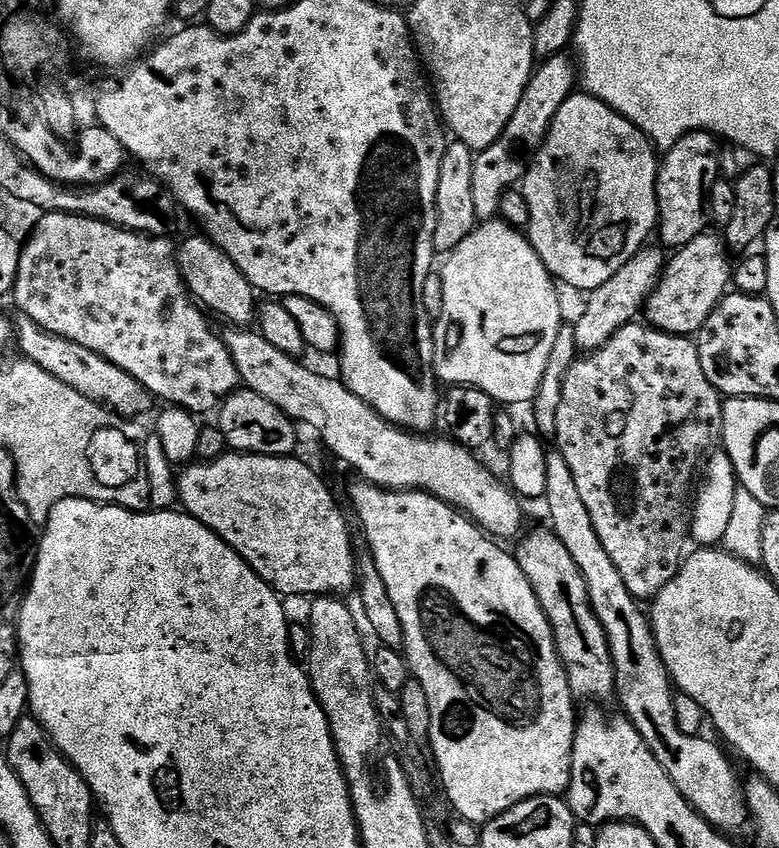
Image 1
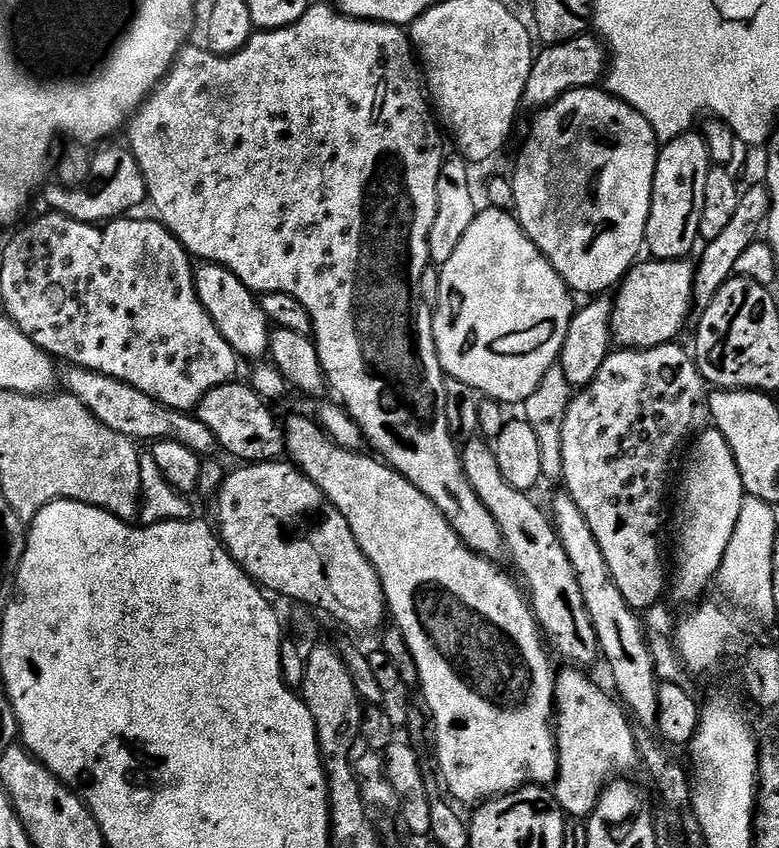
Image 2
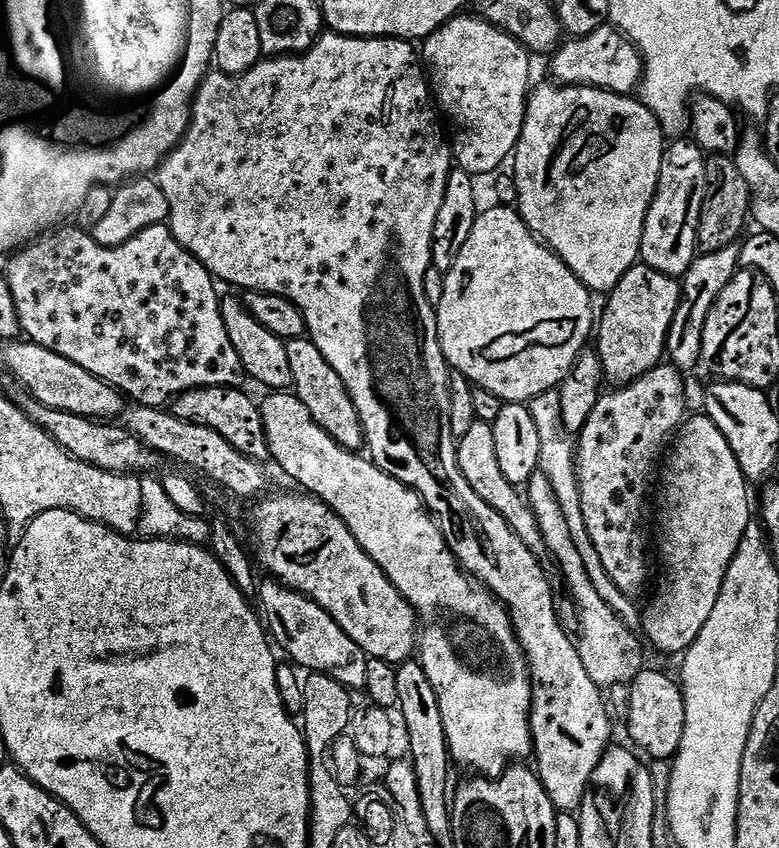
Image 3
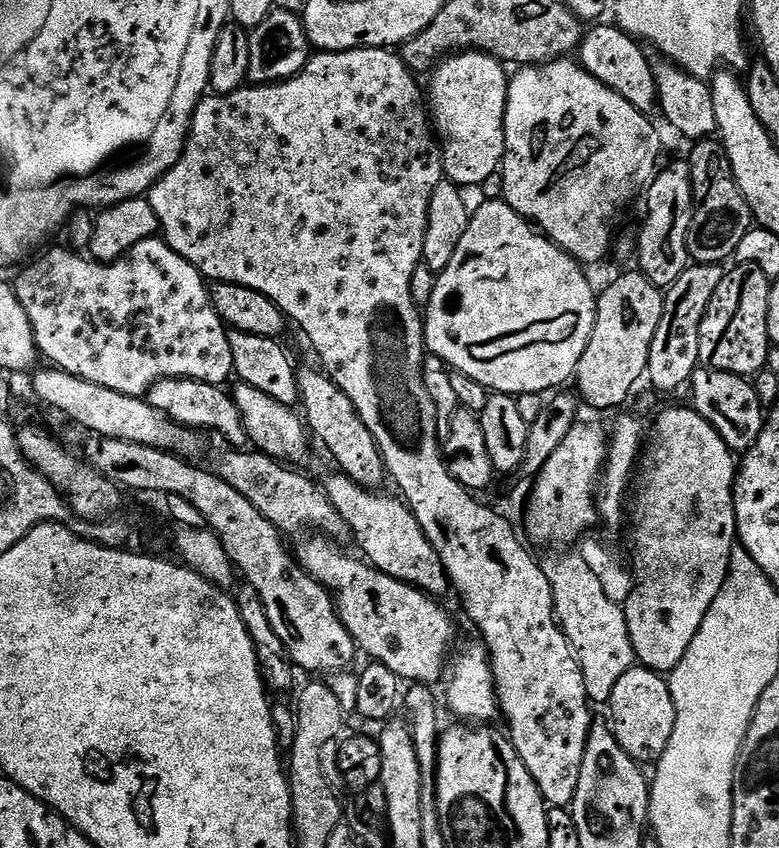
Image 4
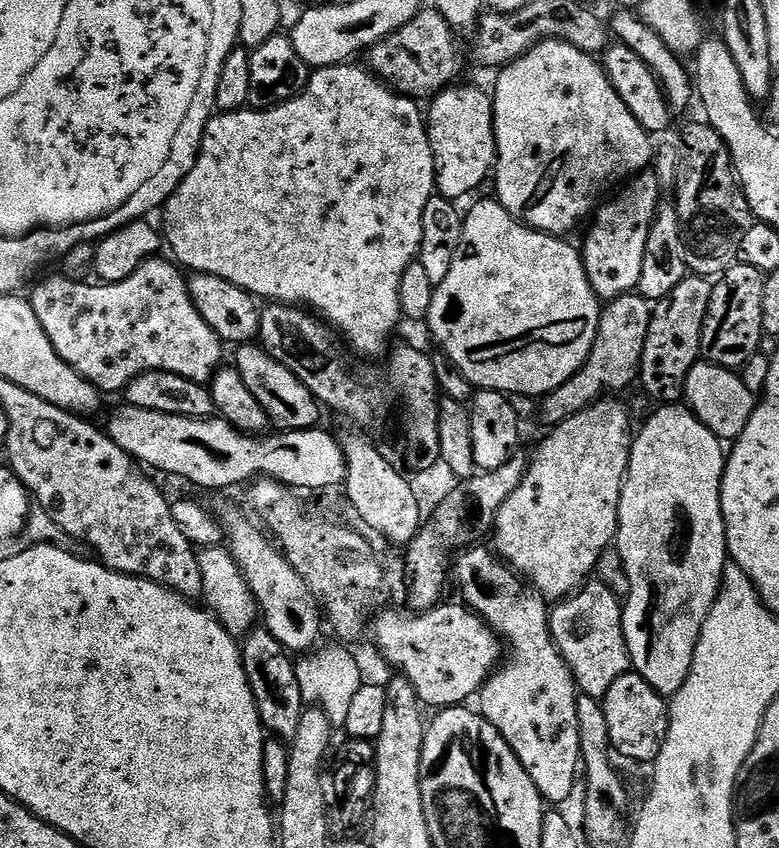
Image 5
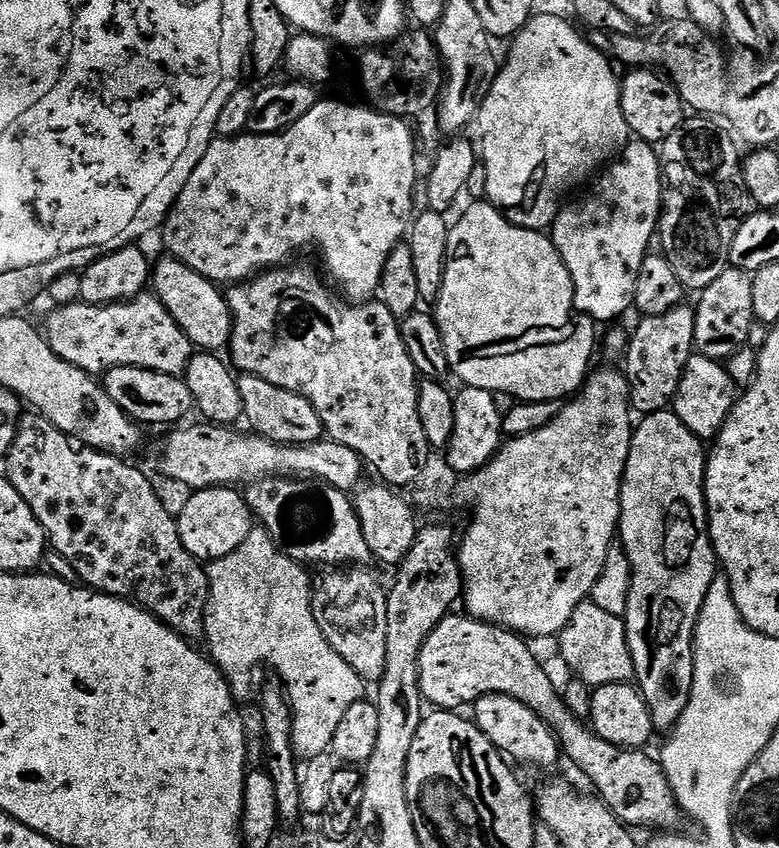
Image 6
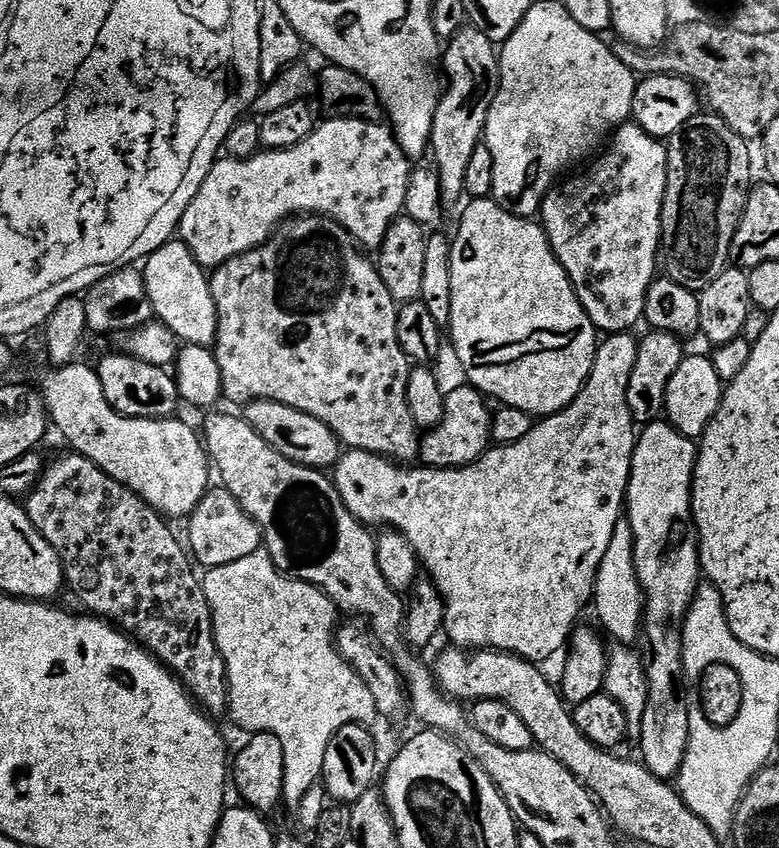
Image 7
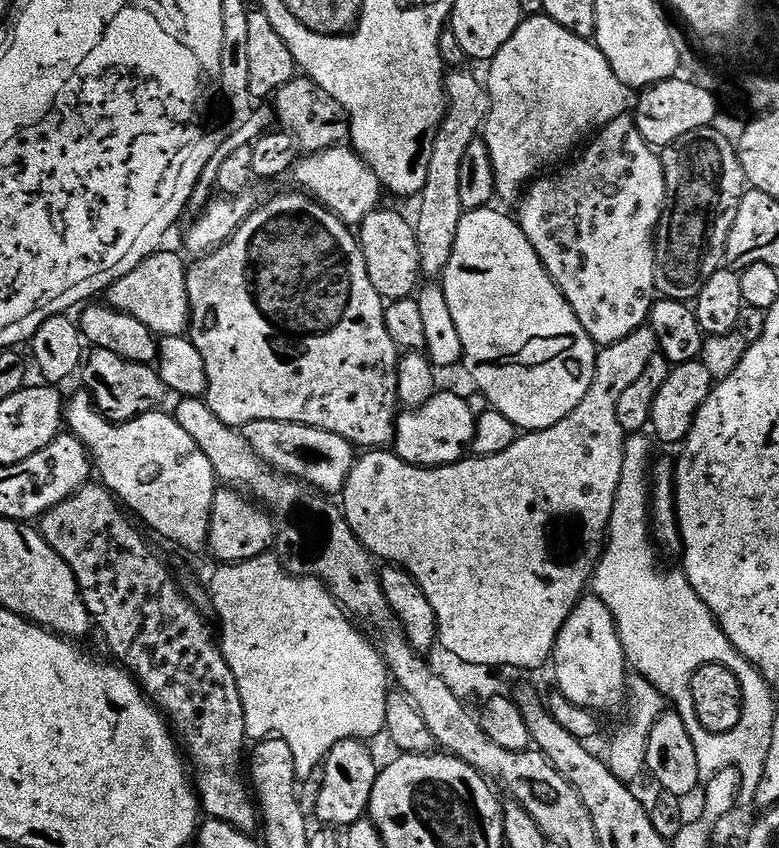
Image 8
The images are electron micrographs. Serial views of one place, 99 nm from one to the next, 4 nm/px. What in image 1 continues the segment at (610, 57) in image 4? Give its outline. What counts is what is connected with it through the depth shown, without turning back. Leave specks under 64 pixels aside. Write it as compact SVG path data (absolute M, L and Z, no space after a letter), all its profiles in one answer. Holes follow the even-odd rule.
M568 54L549 56L533 71L522 94L522 102L514 110L510 122L506 122L506 130L490 146L479 149L475 153L474 162L474 210L477 221L493 219L500 211L502 196L515 189L528 173L528 165L536 158L536 153L544 145L544 137L548 135L548 127L558 114L562 102L573 95L578 84L578 68L573 57Z

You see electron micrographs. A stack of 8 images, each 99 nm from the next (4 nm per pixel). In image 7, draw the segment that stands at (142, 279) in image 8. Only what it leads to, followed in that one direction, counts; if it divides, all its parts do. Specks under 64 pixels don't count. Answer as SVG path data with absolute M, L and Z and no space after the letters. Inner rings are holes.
M170 242L162 246L153 256L147 257L142 271L144 292L152 307L153 317L169 328L177 340L184 344L212 348L216 342L218 326L216 307L209 277L205 269L200 267L200 263L192 257L192 251L182 242Z

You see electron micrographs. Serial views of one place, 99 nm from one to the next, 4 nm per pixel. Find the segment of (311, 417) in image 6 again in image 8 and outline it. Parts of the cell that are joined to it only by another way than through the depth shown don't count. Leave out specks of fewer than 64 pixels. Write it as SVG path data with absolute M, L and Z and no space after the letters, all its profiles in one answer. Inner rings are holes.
M259 420L250 422L242 431L253 450L272 468L325 494L343 493L344 483L358 459L357 449L346 438L314 426Z

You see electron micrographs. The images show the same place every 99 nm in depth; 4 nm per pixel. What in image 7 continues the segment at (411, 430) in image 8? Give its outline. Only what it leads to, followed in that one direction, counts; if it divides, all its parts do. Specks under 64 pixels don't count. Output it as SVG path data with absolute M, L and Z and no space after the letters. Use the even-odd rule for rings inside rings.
M471 386L456 388L444 397L444 417L436 428L431 429L420 441L419 459L429 468L464 468L468 464L475 464L490 447L492 439L493 413L488 410L488 400L483 392Z

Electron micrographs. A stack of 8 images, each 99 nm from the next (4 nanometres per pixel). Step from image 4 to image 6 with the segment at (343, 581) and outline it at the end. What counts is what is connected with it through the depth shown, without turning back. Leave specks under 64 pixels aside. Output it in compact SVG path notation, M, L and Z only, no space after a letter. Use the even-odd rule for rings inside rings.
M449 614L426 638L420 651L420 694L433 709L464 710L464 707L475 705L484 696L509 696L537 712L552 727L556 739L565 757L572 759L572 764L593 784L595 795L603 800L604 805L614 813L620 823L629 829L660 828L656 830L672 830L682 813L676 803L676 795L672 792L670 782L666 778L659 759L652 760L644 750L625 750L606 742L592 731L581 717L576 716L564 705L561 689L544 673L542 665L536 661L532 648L525 637L501 628L497 624L488 624L485 620L475 620L467 614Z

